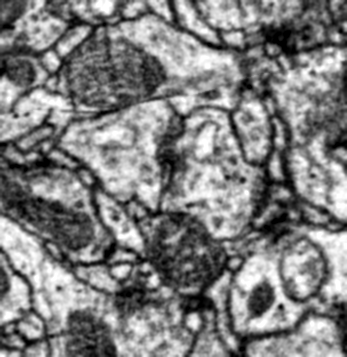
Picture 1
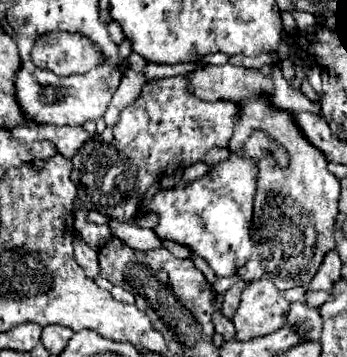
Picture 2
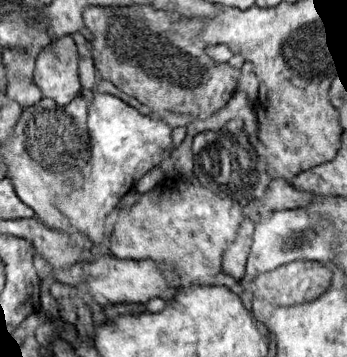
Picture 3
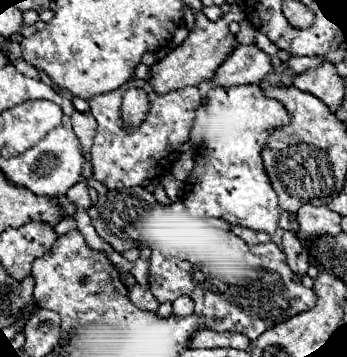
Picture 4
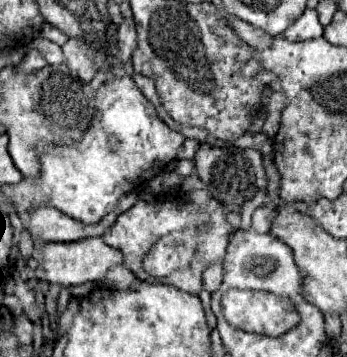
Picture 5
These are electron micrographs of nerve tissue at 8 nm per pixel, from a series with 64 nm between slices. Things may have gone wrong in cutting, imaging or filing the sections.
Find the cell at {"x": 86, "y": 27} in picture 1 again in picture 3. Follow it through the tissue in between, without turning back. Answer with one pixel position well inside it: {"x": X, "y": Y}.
{"x": 5, "y": 121}

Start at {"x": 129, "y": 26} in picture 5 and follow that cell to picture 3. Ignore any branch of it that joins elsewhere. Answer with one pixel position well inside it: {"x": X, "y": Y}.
{"x": 86, "y": 63}

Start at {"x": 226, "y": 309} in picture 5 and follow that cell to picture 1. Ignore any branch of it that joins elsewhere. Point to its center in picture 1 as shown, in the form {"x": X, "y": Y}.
{"x": 303, "y": 268}

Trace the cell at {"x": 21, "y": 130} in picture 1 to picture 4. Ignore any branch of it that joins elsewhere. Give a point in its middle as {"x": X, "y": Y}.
{"x": 315, "y": 221}

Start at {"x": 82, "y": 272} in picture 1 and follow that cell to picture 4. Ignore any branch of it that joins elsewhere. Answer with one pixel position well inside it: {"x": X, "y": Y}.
{"x": 143, "y": 300}

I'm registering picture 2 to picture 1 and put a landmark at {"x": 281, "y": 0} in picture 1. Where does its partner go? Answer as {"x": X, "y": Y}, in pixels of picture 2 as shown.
{"x": 332, "y": 54}

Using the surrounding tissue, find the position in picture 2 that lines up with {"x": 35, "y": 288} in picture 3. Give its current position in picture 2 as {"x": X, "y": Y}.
{"x": 325, "y": 89}

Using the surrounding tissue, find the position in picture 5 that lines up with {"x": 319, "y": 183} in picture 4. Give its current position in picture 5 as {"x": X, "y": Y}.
{"x": 60, "y": 87}

